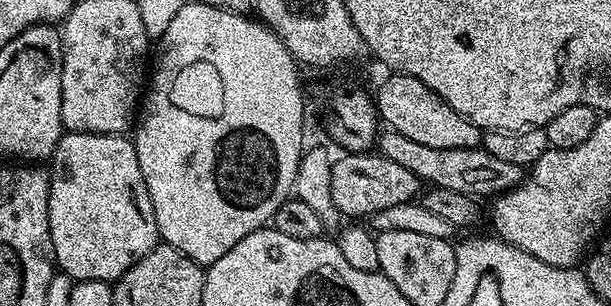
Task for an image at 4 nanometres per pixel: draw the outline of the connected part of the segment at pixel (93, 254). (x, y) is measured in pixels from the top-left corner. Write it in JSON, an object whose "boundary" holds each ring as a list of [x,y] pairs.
{"boundary":[[[68,131],[61,135],[50,156],[48,180],[48,237],[55,266],[73,281],[118,281],[157,246],[158,232],[152,202],[138,165],[136,144],[127,134],[91,135]]]}

